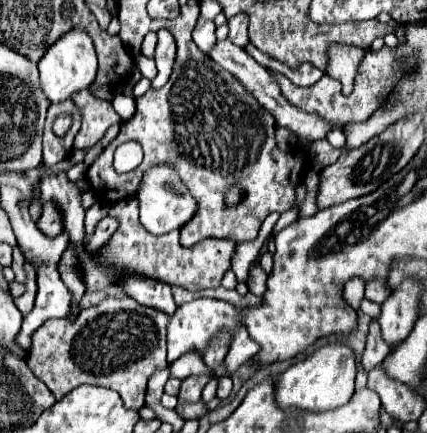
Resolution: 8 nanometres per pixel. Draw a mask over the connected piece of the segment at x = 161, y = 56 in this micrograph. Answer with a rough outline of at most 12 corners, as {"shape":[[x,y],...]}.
{"shape":[[159,30],[155,50],[157,76],[151,88],[161,88],[175,62],[175,40],[167,30]]}

